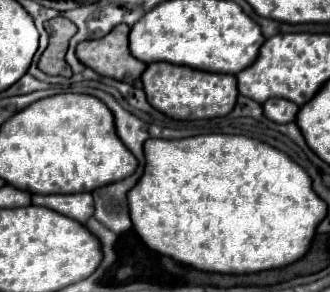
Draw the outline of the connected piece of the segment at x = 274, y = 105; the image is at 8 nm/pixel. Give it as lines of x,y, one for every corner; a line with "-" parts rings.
268,99
262,107
264,115
274,123
290,123
298,113
298,107
288,99

